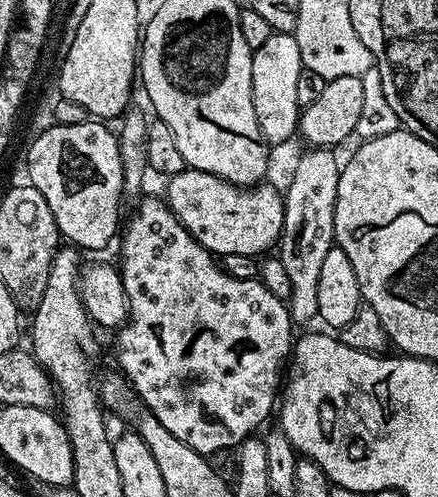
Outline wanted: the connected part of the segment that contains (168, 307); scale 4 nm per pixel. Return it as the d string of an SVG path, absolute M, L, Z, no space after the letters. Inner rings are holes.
M161 197L158 198L146 198L138 207L134 210L134 215L130 218L130 223L125 223L124 229L120 234L120 242L122 238L122 262L120 261L120 273L122 276L122 283L124 284L124 292L128 296L128 308L130 309L130 317L122 323L120 329L117 331L116 337L118 337L118 366L117 369L121 373L125 374L127 382L133 386L135 392L142 397L142 403L149 408L153 414L156 416L160 423L164 424L165 428L168 428L168 431L172 432L176 436L177 440L183 441L184 444L194 449L195 452L200 453L205 456L213 456L212 454L216 453L217 450L226 450L229 448L237 448L240 443L251 437L255 433L254 430L257 426L265 427L267 425L266 417L273 415L276 410L276 399L280 394L280 379L284 374L284 367L287 365L288 359L292 354L292 337L290 338L290 326L292 327L292 319L290 316L290 307L285 301L278 299L272 294L257 277L248 278L248 279L237 279L236 276L232 276L223 269L221 265L216 261L215 255L211 254L209 250L204 249L204 247L196 241L196 239L190 235L188 231L184 228L184 224L180 224L180 220L172 211L170 207L166 205L165 201Z

